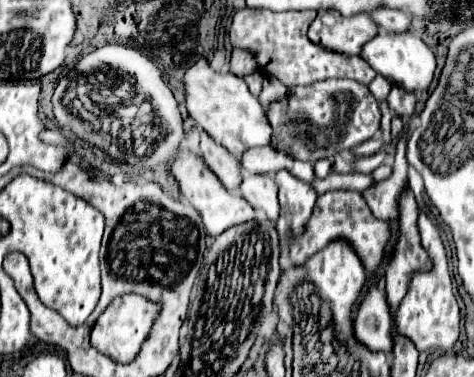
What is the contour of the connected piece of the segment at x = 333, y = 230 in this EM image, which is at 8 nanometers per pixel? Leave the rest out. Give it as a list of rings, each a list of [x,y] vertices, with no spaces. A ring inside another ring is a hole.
[[[335,190],[335,192],[325,192],[317,198],[315,202],[315,208],[313,208],[313,214],[305,226],[305,232],[291,238],[289,240],[289,254],[291,254],[291,262],[295,266],[303,264],[309,256],[313,256],[315,252],[319,252],[329,240],[333,238],[345,238],[353,248],[355,252],[359,254],[359,258],[363,260],[367,272],[375,272],[381,258],[383,258],[383,252],[385,252],[385,246],[389,242],[389,226],[387,222],[383,220],[377,220],[369,206],[365,204],[363,196],[359,192],[349,192],[349,190]]]

